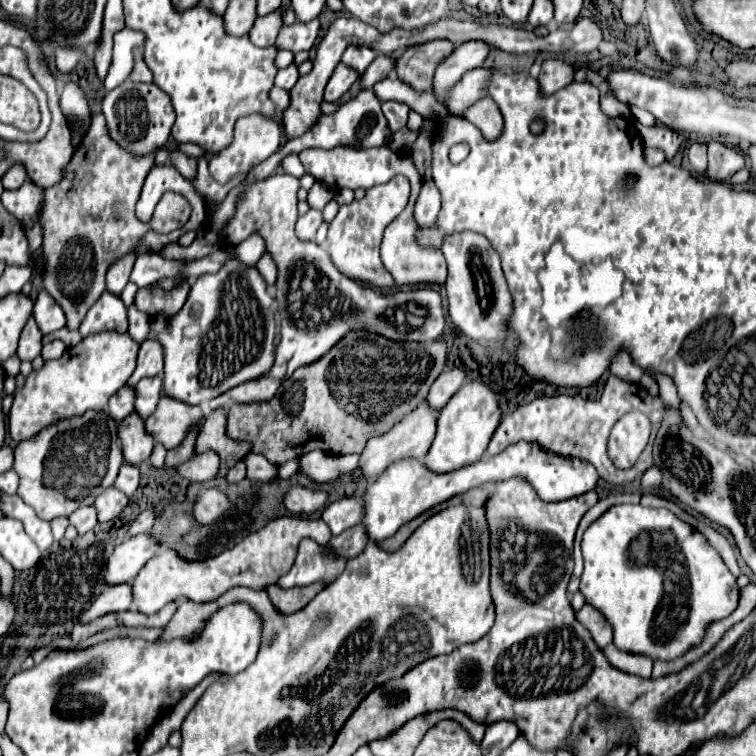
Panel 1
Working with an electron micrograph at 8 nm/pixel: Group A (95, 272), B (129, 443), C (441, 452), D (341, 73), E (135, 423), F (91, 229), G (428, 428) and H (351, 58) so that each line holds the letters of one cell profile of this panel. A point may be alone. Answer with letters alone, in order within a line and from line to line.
A F
B E
C
D
G
H

